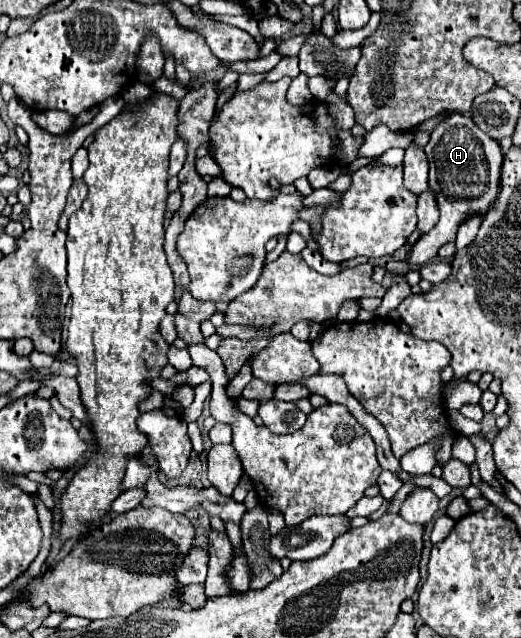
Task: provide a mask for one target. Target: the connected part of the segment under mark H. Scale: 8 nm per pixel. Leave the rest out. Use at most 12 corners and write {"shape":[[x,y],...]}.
{"shape":[[471,118],[431,134],[429,186],[441,218],[407,256],[423,266],[485,214],[503,152]]}

